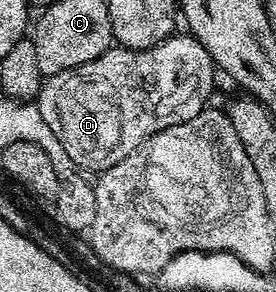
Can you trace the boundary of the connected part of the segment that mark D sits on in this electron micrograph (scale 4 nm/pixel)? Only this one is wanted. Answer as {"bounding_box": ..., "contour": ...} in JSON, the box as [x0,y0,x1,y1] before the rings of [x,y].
{"bounding_box":[37,34,215,172],"contour":[[[174,34],[151,49],[112,46],[89,64],[48,75],[39,90],[37,105],[45,124],[64,145],[76,167],[102,172],[129,156],[149,136],[199,114],[208,105],[215,74],[214,62],[199,41],[190,34]]]}

